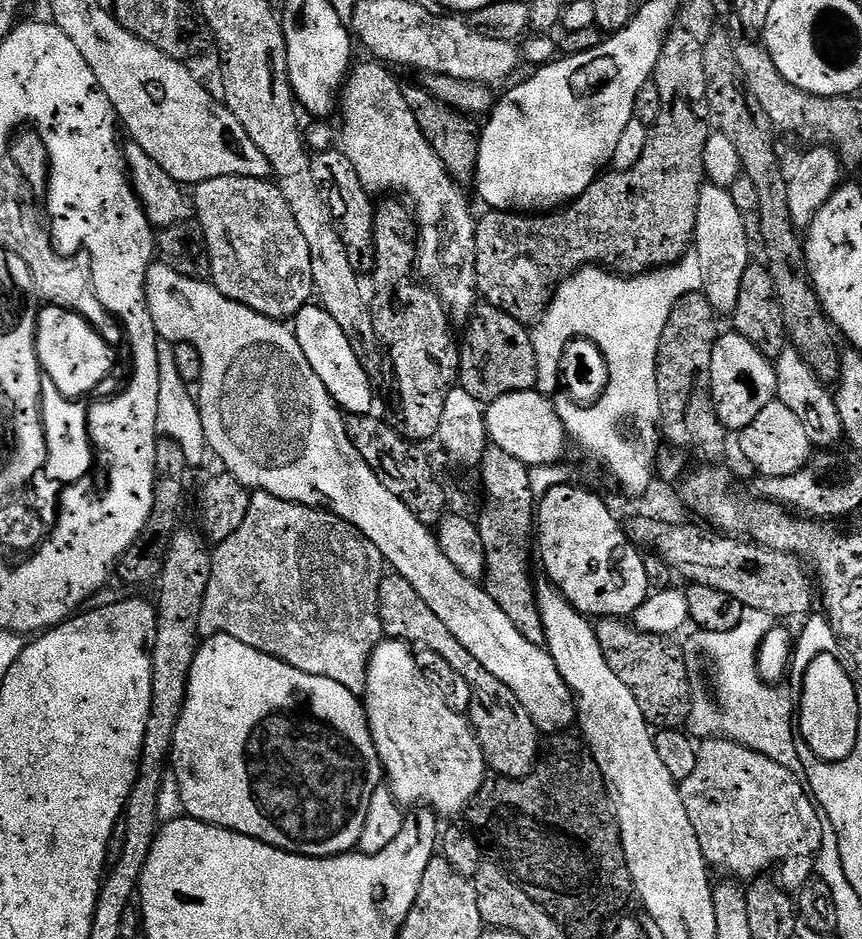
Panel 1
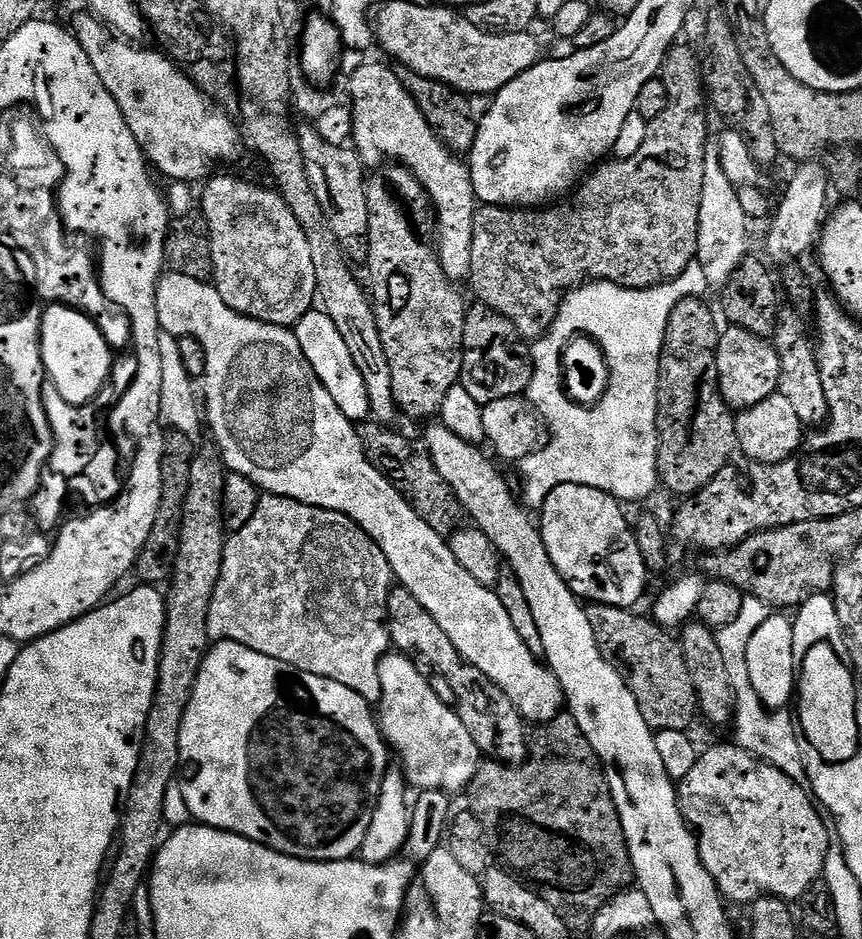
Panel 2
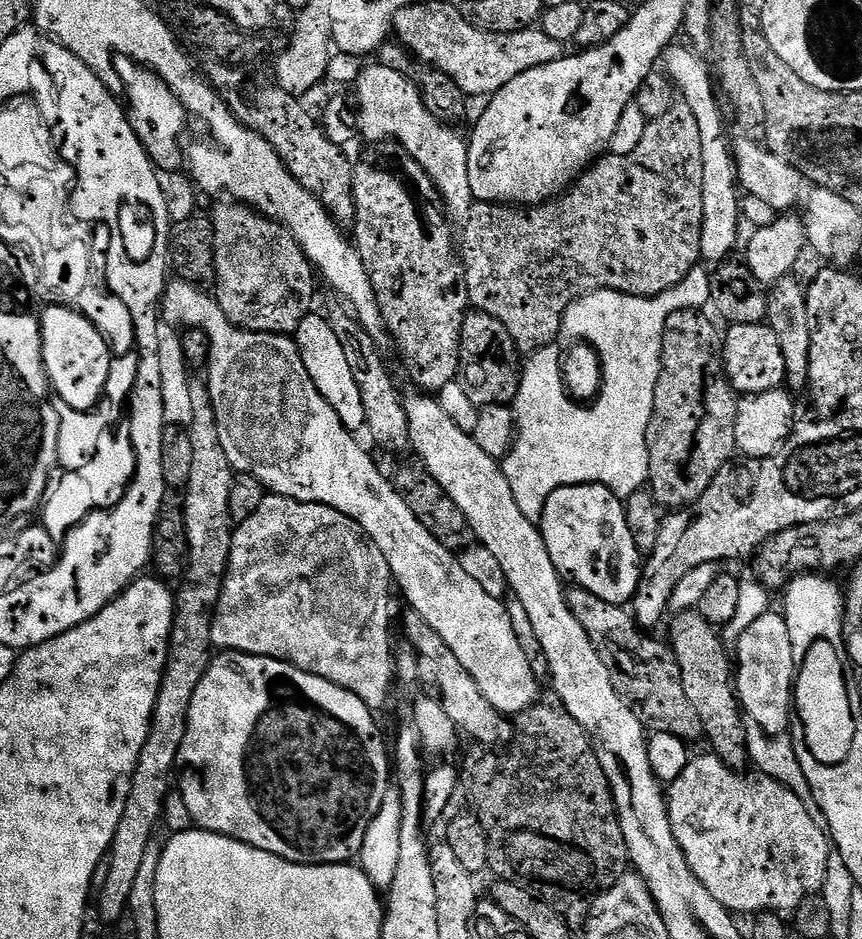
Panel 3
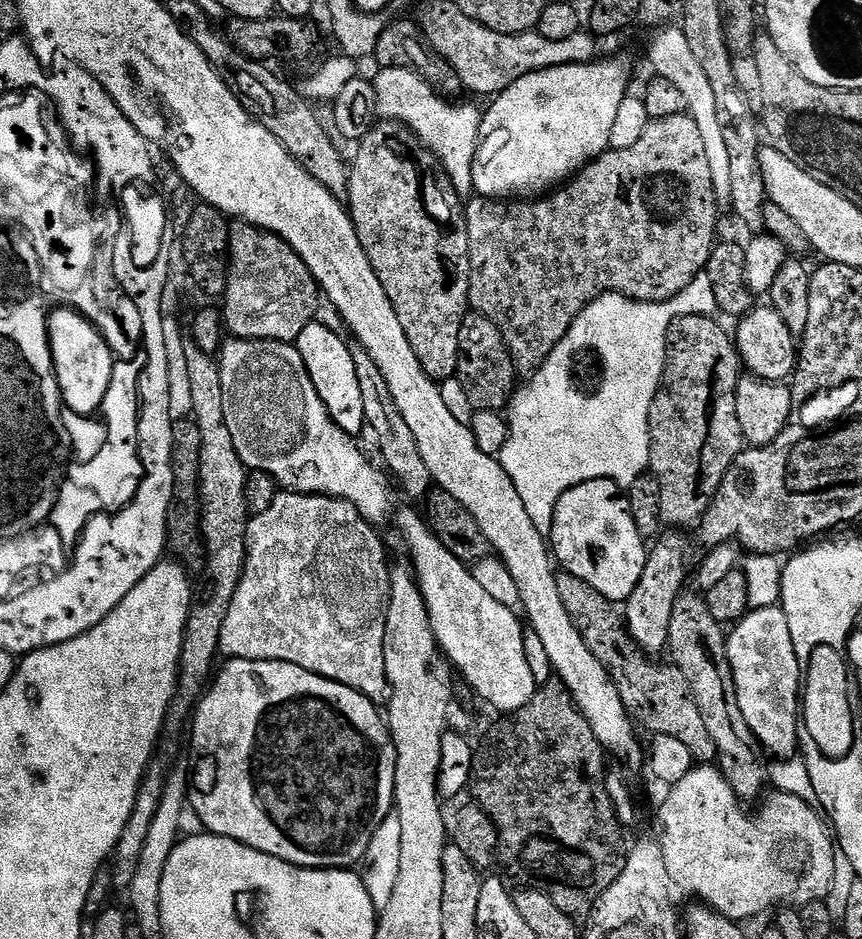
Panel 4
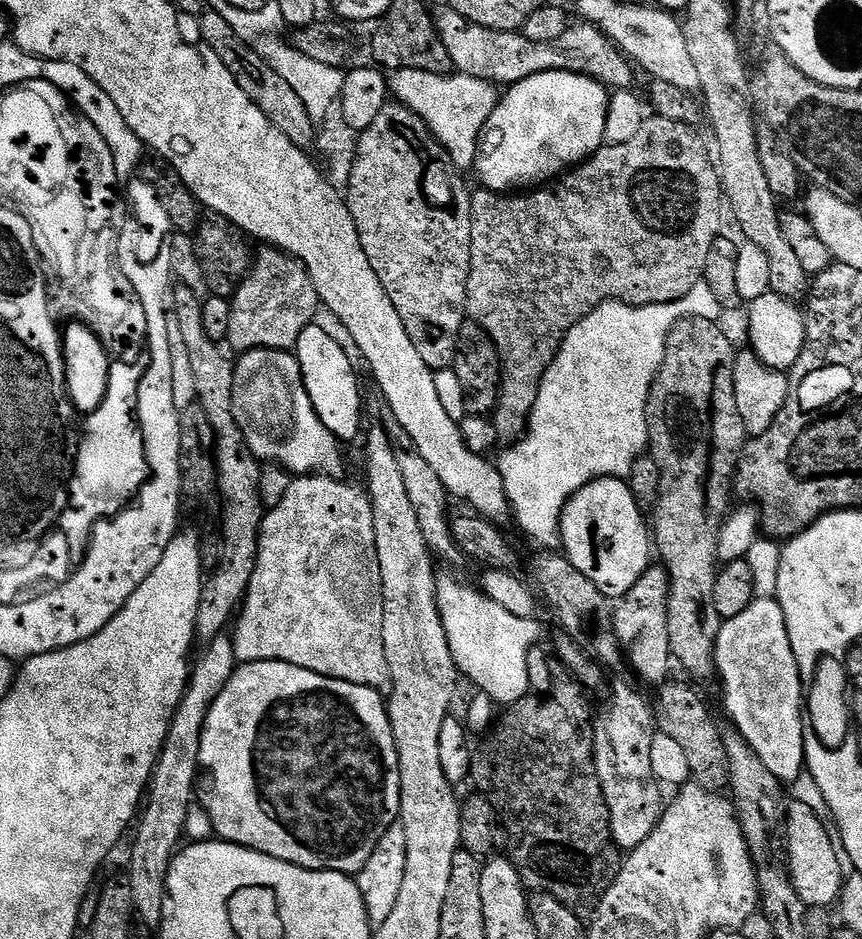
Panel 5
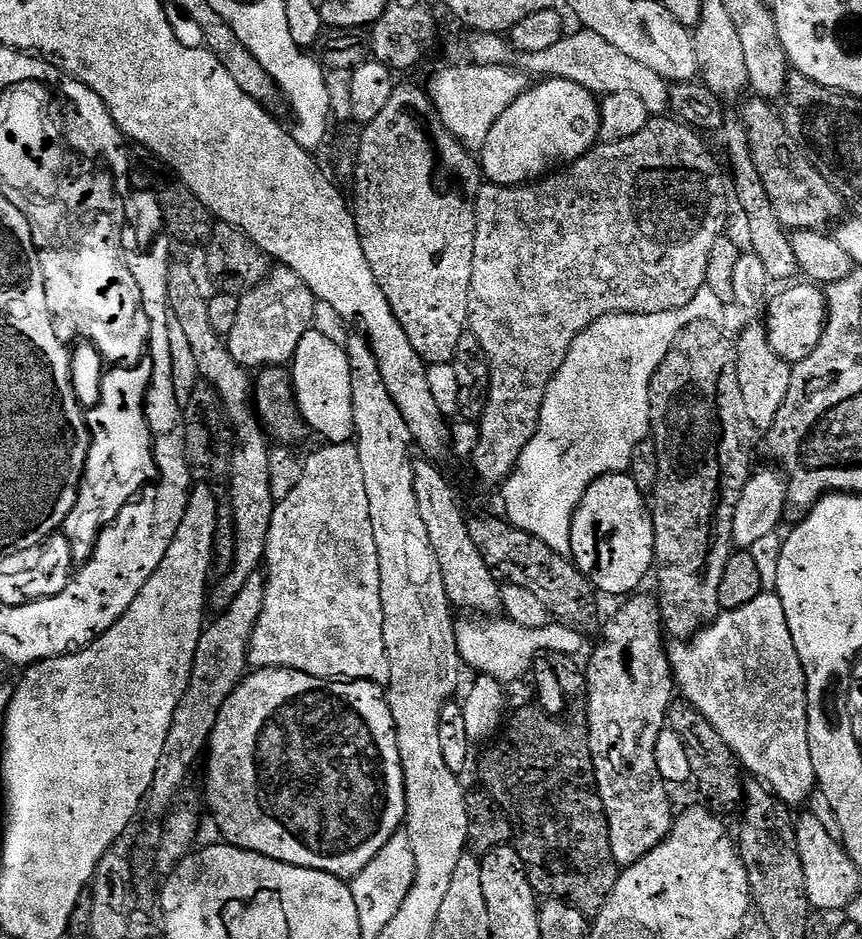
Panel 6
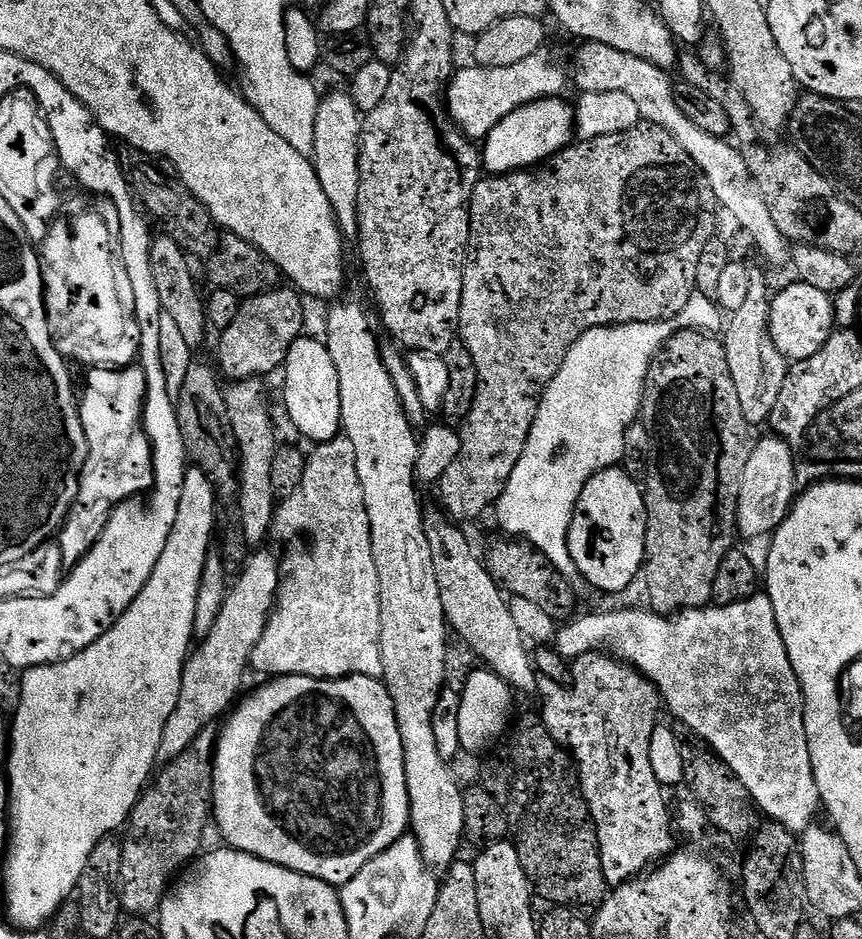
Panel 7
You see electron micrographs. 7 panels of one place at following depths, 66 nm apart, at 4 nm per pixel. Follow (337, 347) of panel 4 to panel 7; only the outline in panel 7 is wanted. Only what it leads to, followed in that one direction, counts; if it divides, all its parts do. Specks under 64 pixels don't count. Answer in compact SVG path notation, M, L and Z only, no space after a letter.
M308 334L301 335L299 340L290 346L288 356L284 359L282 369L284 375L284 408L292 419L292 424L305 436L316 444L324 444L335 436L341 435L342 425L342 398L340 397L340 382L338 370L334 364L334 358L330 356L330 350L323 339L311 340Z

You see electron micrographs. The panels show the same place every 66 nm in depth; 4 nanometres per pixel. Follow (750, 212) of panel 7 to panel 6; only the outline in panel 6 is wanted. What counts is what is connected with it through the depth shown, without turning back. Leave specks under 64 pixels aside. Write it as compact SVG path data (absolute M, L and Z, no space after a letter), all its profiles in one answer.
M576 30L576 33L565 34L550 50L519 53L519 67L532 78L551 78L574 82L597 97L603 98L610 94L634 94L642 101L642 106L653 117L660 118L669 111L668 89L669 81L663 80L654 70L642 66L642 62L634 62L634 58L622 54L606 42L606 38L598 38L598 34Z

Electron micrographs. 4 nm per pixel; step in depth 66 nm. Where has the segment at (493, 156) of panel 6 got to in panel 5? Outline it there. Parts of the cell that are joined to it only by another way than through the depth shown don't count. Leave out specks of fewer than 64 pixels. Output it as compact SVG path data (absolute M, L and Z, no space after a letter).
M543 72L542 74L534 74L530 78L526 78L522 82L511 85L507 89L508 92L499 97L497 106L490 114L490 118L486 122L484 131L480 137L480 146L476 153L476 162L474 172L480 175L480 180L485 189L489 192L503 192L505 194L515 193L517 190L532 190L537 186L547 185L549 182L557 179L561 174L567 173L569 170L575 169L584 163L590 156L596 155L596 152L604 144L604 131L606 130L606 114L608 113L609 89L603 84L599 84L594 78L583 76L577 72Z

